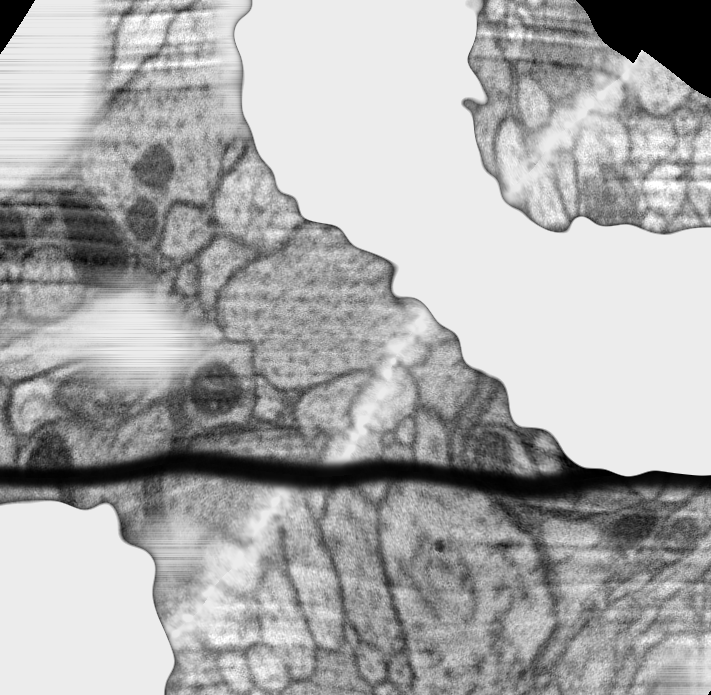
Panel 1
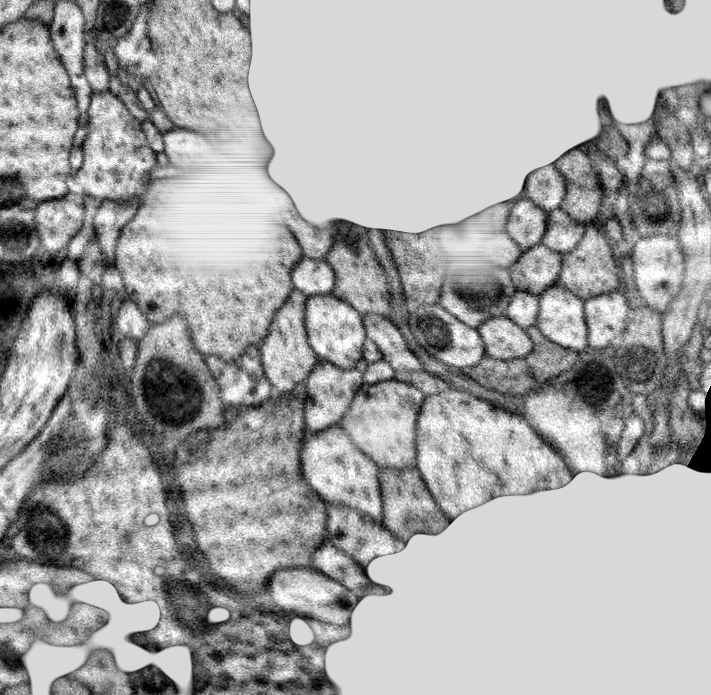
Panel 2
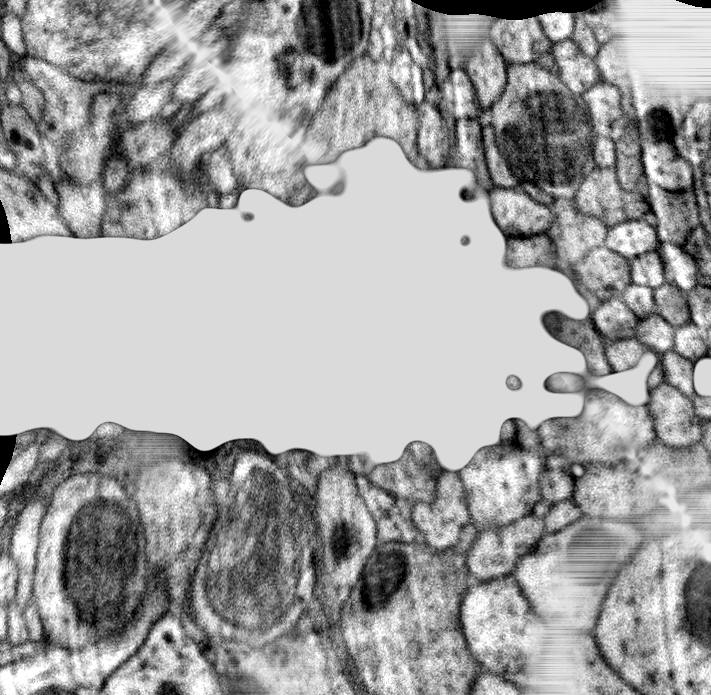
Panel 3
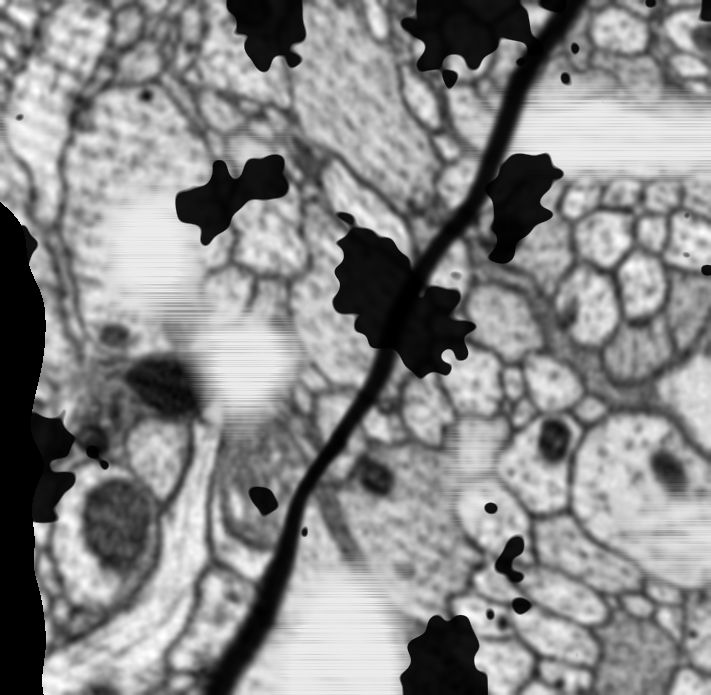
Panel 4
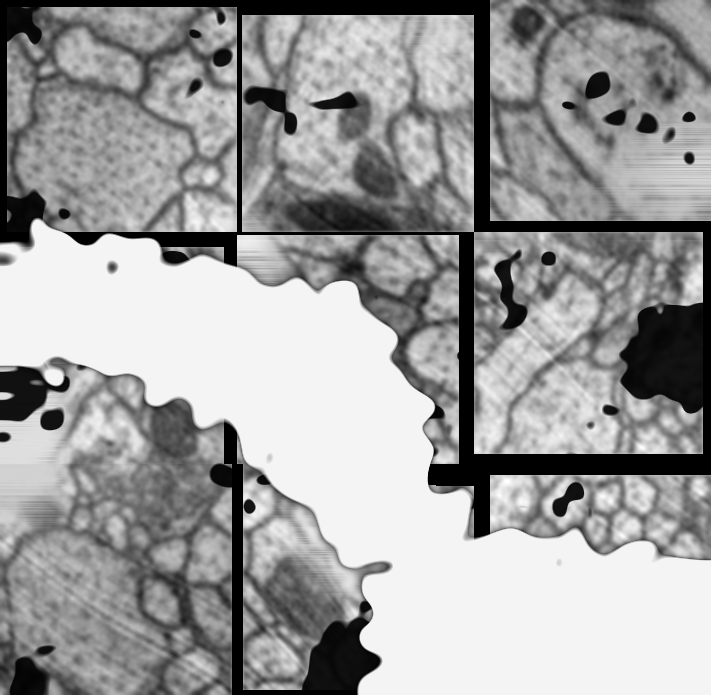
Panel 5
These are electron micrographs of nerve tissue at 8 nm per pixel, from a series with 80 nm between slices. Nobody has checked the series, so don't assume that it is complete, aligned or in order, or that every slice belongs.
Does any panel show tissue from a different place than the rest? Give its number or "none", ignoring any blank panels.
none

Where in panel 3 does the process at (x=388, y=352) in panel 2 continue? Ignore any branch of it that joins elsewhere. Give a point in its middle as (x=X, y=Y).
(x=604, y=492)

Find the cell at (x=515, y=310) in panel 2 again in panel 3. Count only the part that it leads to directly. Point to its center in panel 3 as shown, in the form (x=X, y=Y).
(x=678, y=369)

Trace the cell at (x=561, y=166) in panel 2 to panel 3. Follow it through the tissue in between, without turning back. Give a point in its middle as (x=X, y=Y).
(x=706, y=248)

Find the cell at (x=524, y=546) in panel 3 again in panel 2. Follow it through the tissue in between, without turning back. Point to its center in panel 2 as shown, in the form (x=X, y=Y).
(x=329, y=392)

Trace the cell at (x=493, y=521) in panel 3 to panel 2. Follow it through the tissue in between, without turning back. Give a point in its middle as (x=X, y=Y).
(x=335, y=329)

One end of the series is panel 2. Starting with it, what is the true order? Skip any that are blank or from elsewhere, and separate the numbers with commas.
2, 1, 5, 4, 3

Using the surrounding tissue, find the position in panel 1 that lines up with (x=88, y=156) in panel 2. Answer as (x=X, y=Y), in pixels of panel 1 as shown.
(x=238, y=160)

